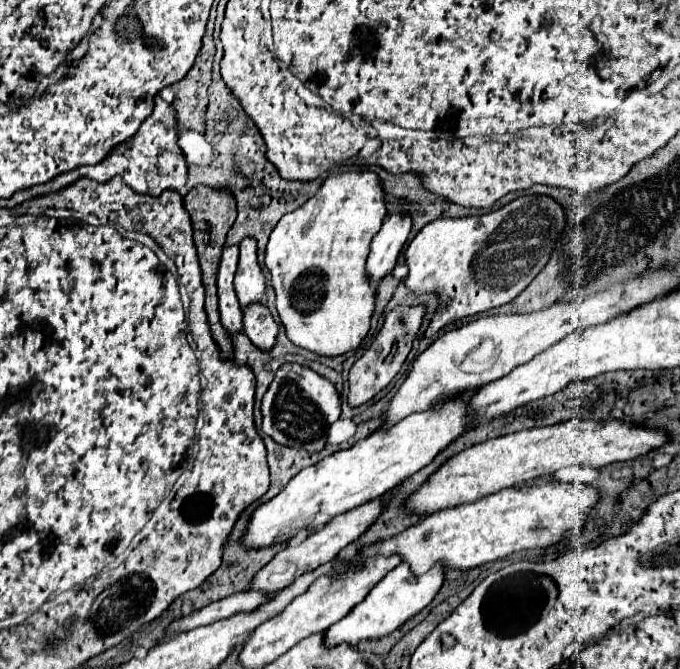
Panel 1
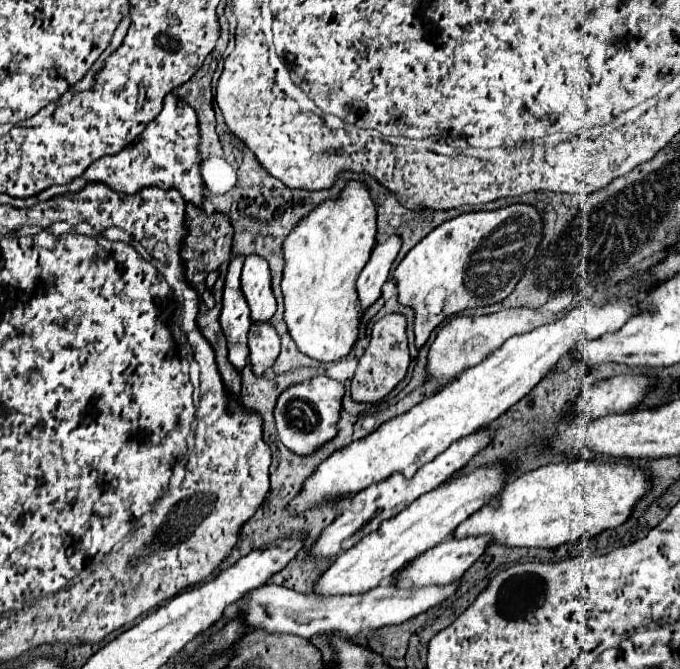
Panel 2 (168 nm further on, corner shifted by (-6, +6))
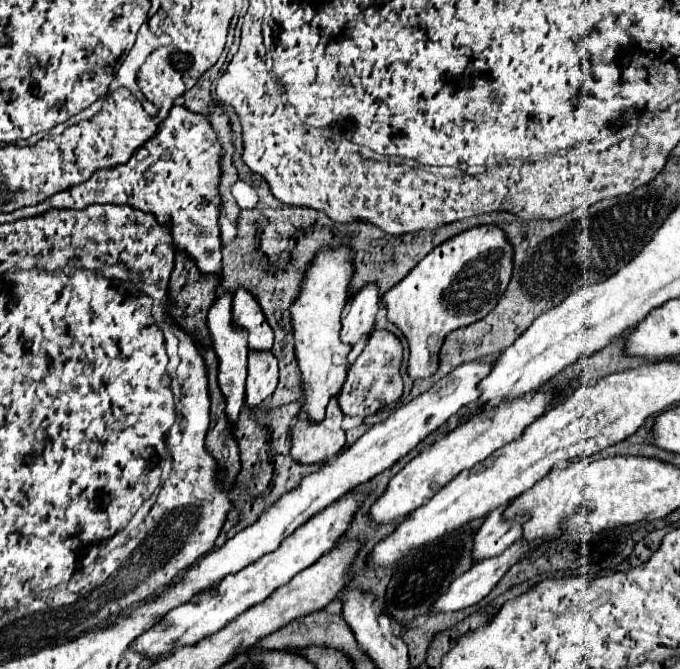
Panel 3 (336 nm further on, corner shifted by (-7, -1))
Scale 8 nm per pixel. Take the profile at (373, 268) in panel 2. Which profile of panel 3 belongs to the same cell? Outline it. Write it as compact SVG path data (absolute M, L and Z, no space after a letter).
M368 284L368 288L362 288L346 306L346 316L342 314L342 330L340 340L344 344L354 346L364 334L372 332L374 328L374 316L380 308L378 288Z

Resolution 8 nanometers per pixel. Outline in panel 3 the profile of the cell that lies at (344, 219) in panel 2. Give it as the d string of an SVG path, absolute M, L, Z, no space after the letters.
M326 248L316 254L306 270L302 290L296 302L292 302L292 326L296 338L296 358L300 366L300 386L302 386L302 410L308 422L324 420L324 410L334 398L348 372L346 356L350 352L348 344L340 344L340 314L350 300L348 284L352 278L352 250L350 248Z

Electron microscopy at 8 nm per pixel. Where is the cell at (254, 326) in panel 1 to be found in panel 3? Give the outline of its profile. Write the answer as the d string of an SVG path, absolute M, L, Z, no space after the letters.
M272 352L248 354L248 380L246 380L246 406L256 408L270 398L278 384L278 362Z

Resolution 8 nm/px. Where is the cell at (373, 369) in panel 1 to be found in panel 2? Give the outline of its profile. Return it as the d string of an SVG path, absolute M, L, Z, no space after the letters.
M385 315L373 325L371 341L365 353L361 355L353 381L351 381L351 397L361 403L377 403L391 389L403 381L409 367L409 349L407 349L407 317L405 315Z

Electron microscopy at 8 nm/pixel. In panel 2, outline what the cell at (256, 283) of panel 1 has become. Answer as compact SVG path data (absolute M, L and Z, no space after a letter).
M247 255L241 275L241 289L251 309L253 321L269 321L277 311L277 301L271 289L271 271L263 257Z

